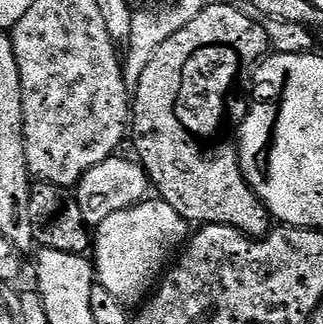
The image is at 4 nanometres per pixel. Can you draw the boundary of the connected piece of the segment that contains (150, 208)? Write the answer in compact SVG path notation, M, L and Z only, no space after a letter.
M158 197L136 203L121 213L113 213L113 217L105 217L93 235L93 266L98 286L109 289L109 293L124 305L142 304L188 238L187 220Z

